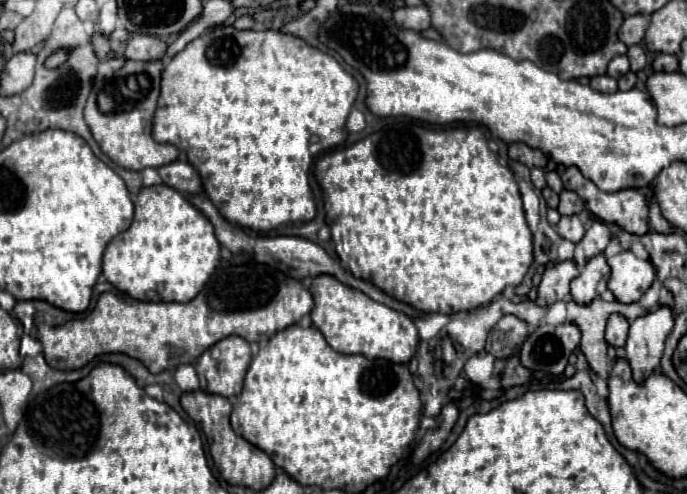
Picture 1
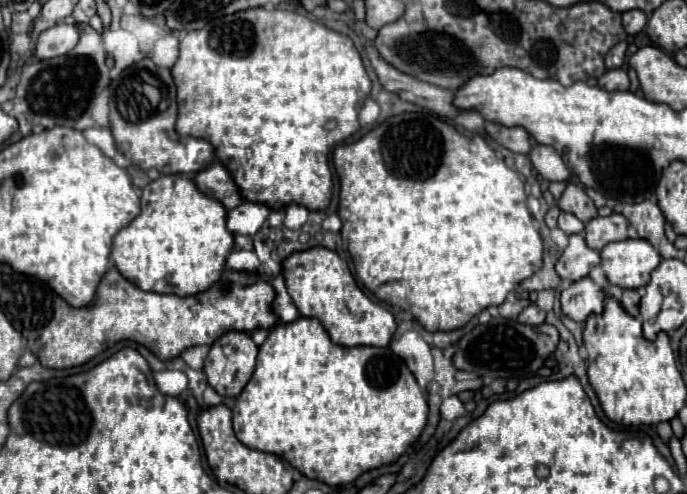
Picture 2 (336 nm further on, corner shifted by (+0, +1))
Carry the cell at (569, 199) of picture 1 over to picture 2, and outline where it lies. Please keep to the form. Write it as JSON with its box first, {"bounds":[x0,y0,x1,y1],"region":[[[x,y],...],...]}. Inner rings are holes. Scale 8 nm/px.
{"bounds":[558,182,598,222],"region":[[[570,182],[566,186],[564,194],[558,200],[558,206],[560,206],[560,210],[578,216],[582,222],[588,222],[588,220],[592,220],[592,218],[598,216],[598,208],[588,198],[588,194],[584,192],[584,188],[580,184],[576,184],[576,182]]]}

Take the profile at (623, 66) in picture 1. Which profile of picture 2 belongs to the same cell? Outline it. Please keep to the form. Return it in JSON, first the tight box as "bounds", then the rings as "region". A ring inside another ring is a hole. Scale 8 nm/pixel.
{"bounds":[604,42,626,69],"region":[[[618,42],[616,46],[612,46],[610,52],[604,57],[606,69],[620,68],[624,62],[624,54],[626,54],[626,42]]]}

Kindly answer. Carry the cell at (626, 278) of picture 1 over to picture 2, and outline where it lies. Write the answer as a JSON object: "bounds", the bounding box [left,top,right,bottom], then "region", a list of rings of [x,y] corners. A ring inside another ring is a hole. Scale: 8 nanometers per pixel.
{"bounds":[600,238,662,288],"region":[[[642,238],[610,242],[600,254],[608,282],[620,288],[646,286],[650,272],[662,260],[654,246]]]}

